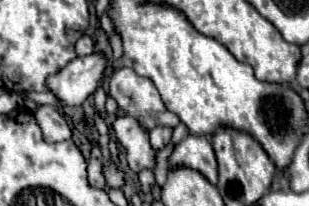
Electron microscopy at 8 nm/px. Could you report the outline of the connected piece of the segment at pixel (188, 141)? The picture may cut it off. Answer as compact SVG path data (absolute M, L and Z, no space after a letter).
M186 136L176 148L170 158L172 166L188 166L202 172L212 184L218 182L218 162L212 148L212 142L206 136Z

